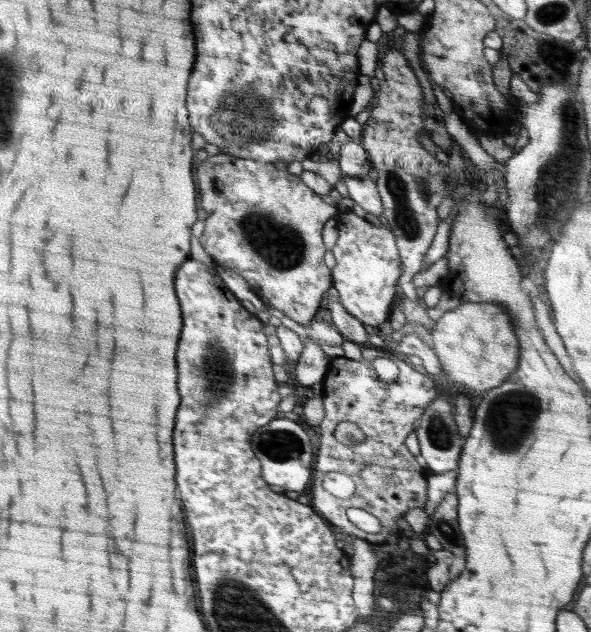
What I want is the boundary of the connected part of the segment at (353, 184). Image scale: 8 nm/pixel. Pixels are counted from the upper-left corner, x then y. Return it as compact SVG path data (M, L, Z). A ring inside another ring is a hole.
M342 176L348 197L365 210L369 217L383 215L380 196L375 183L368 176Z

